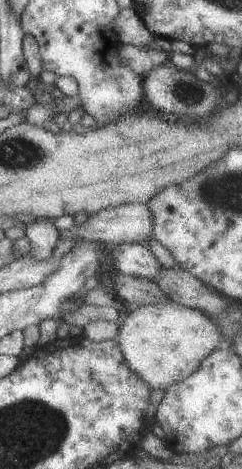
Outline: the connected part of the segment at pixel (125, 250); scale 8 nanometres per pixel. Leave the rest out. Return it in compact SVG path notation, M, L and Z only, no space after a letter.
M123 242L121 245L109 248L113 255L114 266L122 274L134 275L153 280L163 267L153 256L147 245Z

